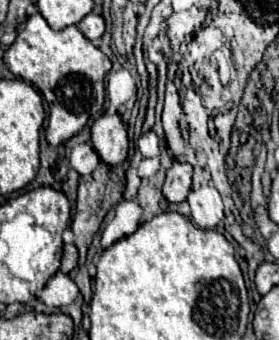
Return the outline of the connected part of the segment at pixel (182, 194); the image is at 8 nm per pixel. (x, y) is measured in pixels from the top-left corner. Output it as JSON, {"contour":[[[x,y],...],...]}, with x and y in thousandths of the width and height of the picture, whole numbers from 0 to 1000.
{"contour":[[[620,479],[620,491],[599,503],[591,538],[584,538],[584,579],[613,597],[649,597],[670,585],[685,562],[685,485],[677,479]]]}

